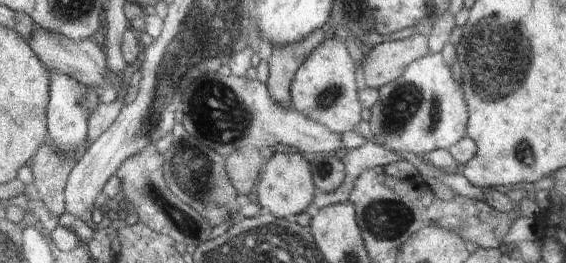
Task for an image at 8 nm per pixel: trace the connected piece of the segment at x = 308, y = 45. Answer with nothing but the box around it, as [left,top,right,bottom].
[266,28,327,107]

